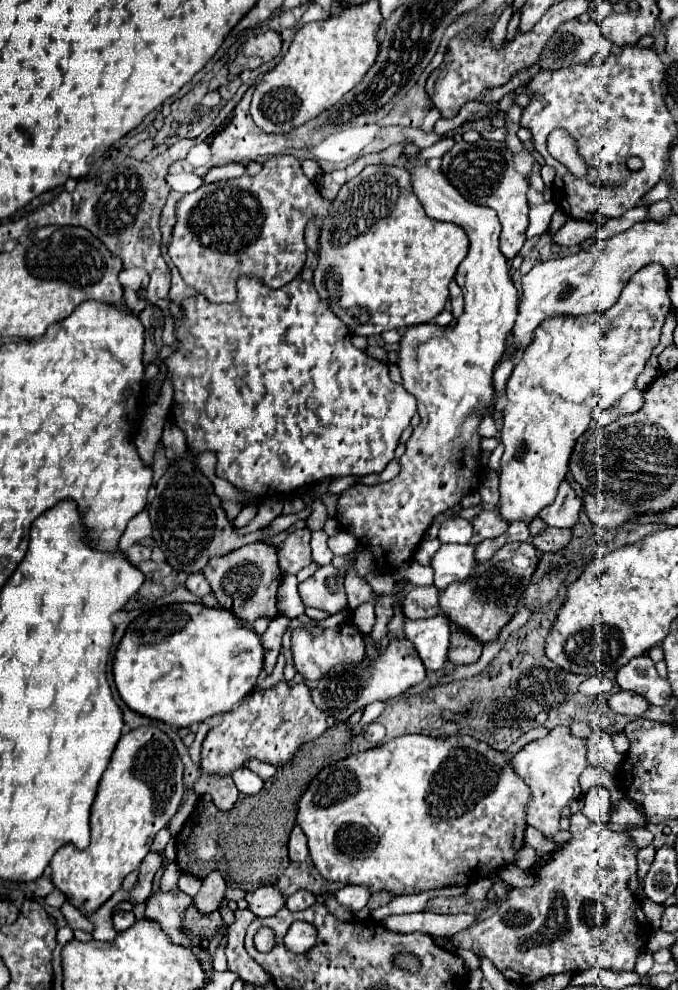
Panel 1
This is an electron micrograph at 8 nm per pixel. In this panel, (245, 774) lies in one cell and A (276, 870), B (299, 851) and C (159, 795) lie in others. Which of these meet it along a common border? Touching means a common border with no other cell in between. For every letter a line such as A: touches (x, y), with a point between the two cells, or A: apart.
A: touches (255, 793)
B: apart
C: apart

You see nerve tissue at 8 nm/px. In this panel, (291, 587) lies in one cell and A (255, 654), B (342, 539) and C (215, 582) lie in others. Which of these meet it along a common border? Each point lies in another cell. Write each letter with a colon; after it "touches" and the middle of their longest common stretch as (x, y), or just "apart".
A: apart
B: apart
C: touches (276, 596)

